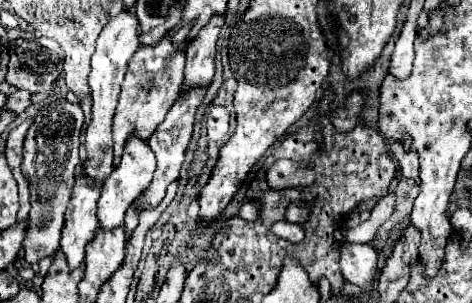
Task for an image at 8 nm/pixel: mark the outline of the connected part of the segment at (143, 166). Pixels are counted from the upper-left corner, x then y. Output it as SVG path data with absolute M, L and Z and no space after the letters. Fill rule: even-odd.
M130 135L130 139L126 141L126 147L124 147L122 159L110 173L110 179L106 179L106 183L102 187L102 195L98 199L98 221L104 229L114 229L124 223L126 209L150 185L154 167L156 167L156 159L154 159L154 153L150 151L150 145L142 143L142 139L138 139L136 135Z

